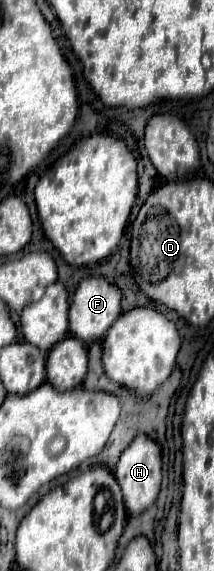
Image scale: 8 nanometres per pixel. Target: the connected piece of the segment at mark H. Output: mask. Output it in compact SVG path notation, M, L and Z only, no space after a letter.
M138 434L132 444L122 452L118 466L116 466L116 480L124 494L124 504L128 514L140 514L146 508L150 508L158 496L160 482L162 482L162 458L160 458L160 446L148 438L146 434Z

